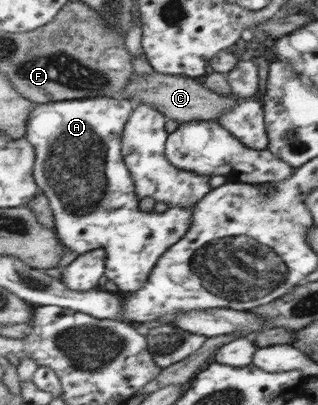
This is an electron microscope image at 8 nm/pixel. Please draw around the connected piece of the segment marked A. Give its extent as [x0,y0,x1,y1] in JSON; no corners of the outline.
[25,97,193,293]

